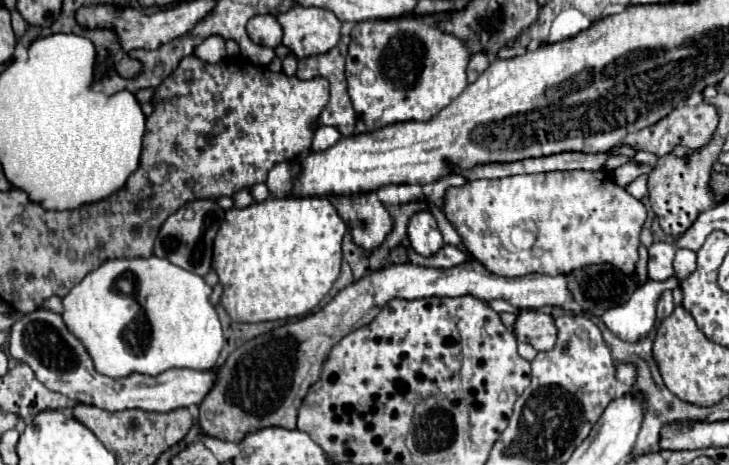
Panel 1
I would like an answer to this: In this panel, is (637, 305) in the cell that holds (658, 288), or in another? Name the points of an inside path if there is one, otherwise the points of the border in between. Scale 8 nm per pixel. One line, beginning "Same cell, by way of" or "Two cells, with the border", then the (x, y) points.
Same cell, by way of (636, 303)

